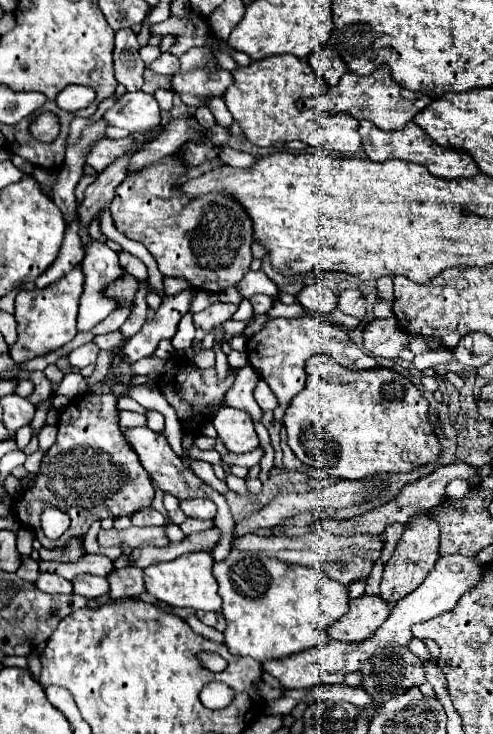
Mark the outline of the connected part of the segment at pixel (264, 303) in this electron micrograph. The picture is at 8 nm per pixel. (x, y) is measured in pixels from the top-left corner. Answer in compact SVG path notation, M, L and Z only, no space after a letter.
M252 295L250 303L254 307L254 313L262 315L262 313L266 313L272 307L272 297L268 297L268 295Z

